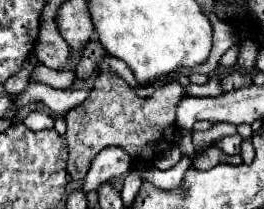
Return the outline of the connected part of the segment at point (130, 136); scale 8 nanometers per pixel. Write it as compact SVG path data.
M99 72L89 98L65 114L65 140L69 144L69 176L75 182L83 182L83 176L87 176L91 160L103 148L109 146L119 146L127 150L129 156L135 160L151 160L167 152L175 138L175 108L181 100L181 94L183 86L171 80L157 88L149 98L141 98L121 76L113 72Z

